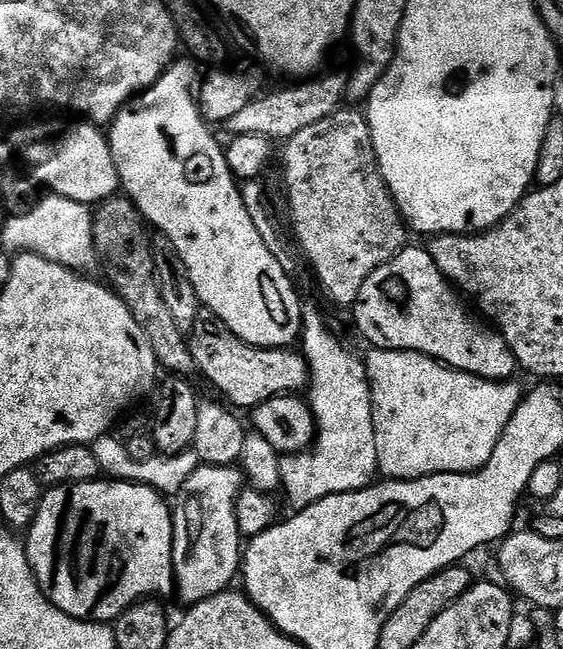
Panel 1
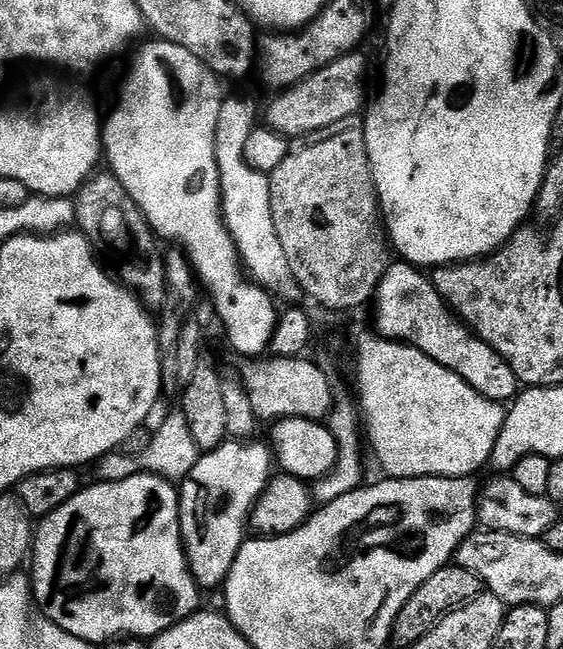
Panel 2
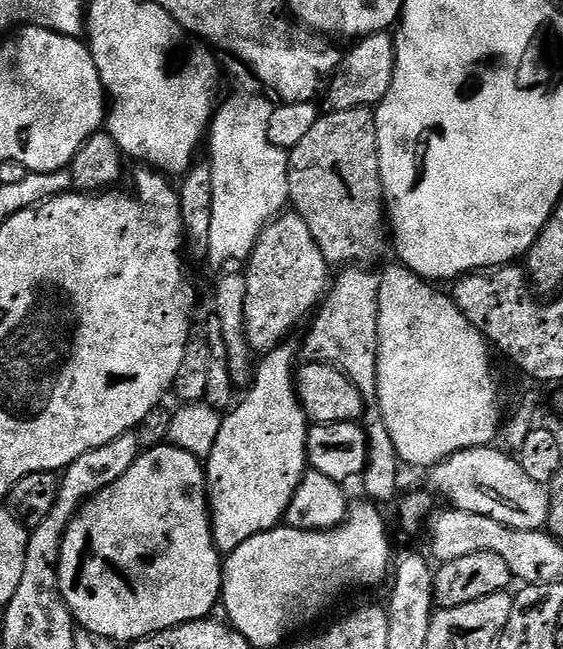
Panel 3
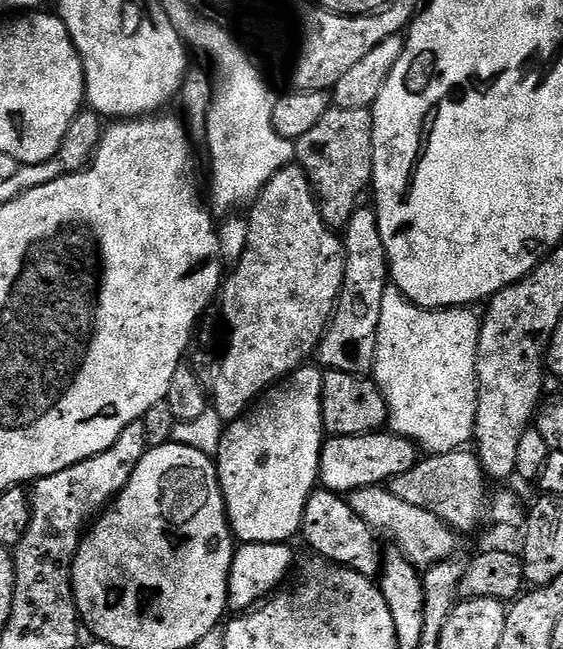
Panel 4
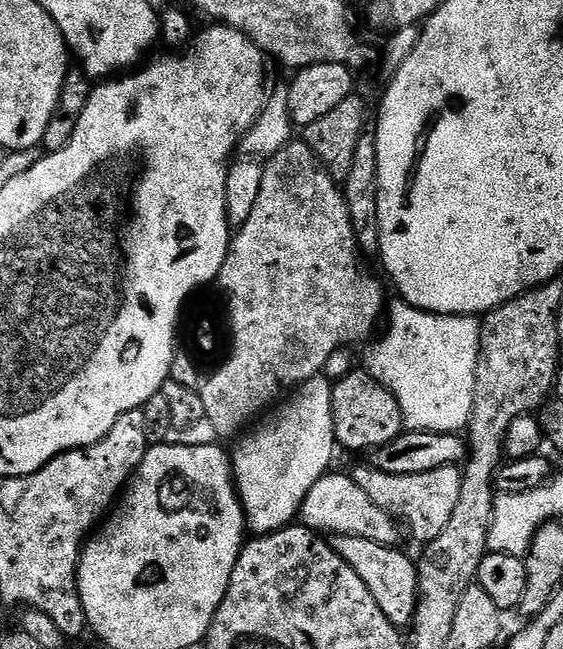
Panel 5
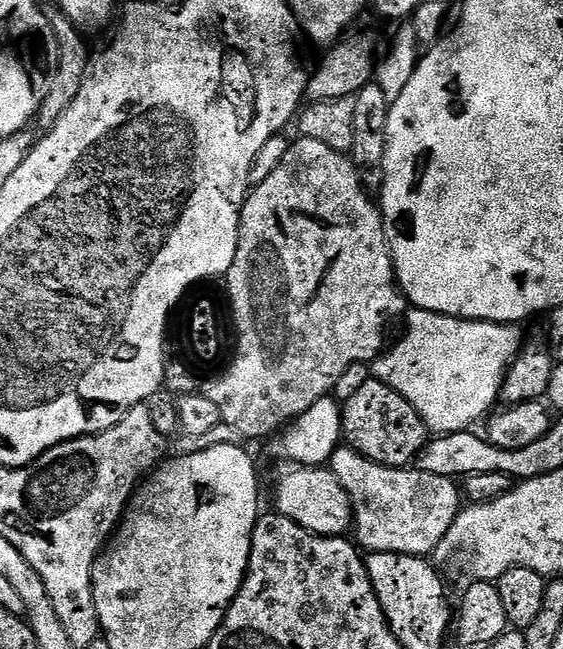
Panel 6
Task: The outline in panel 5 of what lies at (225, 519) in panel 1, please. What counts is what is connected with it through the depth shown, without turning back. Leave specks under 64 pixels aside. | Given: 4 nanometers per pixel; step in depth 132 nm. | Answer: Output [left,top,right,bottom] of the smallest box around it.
[231,374,337,532]

